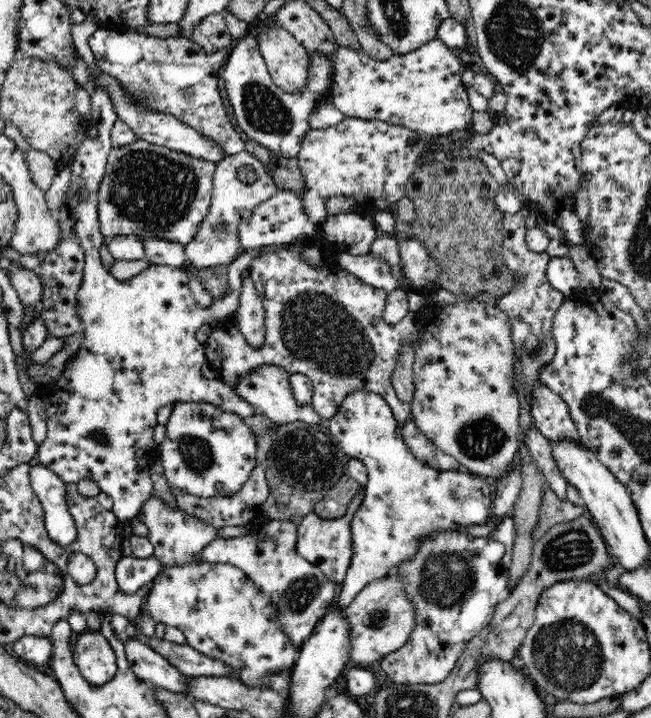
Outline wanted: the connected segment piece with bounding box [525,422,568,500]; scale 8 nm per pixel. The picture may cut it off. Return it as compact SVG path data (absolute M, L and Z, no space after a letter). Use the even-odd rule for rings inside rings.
M534 422L532 423L531 429L525 436L525 446L527 446L533 460L536 461L536 466L542 471L547 486L555 492L558 498L567 500L568 483L564 480L554 457L551 455L550 440L542 436L534 426Z

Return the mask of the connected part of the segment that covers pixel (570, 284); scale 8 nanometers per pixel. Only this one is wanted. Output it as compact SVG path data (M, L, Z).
M551 257L546 269L549 284L564 296L581 290L578 271L570 257Z

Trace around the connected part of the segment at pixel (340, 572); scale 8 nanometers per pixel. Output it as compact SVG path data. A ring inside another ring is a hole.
M363 488L358 490L358 494L348 501L347 511L335 519L325 519L318 517L314 511L309 512L297 524L297 545L298 555L304 558L304 561L315 564L330 579L330 581L340 586L347 573L347 568L352 562L352 535L351 522L361 505L364 496Z

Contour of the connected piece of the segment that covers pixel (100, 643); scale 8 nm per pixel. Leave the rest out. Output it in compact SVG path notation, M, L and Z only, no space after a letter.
M86 630L72 640L74 662L92 687L105 685L116 674L116 655L102 633Z

